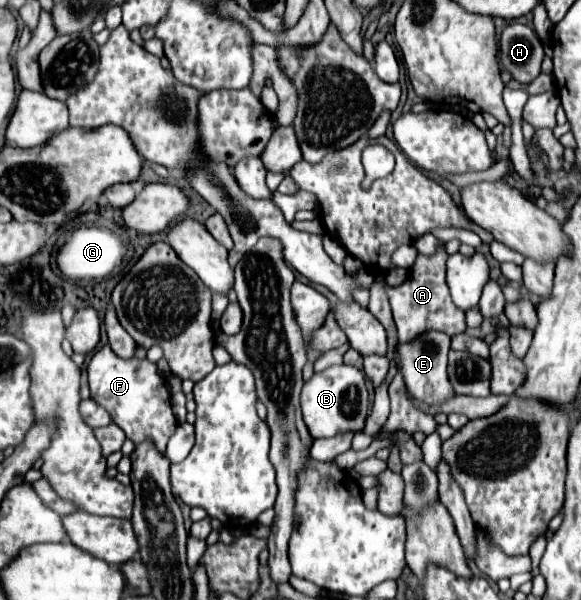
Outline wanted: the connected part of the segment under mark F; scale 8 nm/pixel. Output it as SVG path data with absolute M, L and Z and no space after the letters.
M106 345L88 363L88 381L92 399L110 411L112 421L126 433L128 439L140 443L142 439L152 439L160 451L166 449L166 441L176 429L176 419L170 405L170 393L166 389L164 377L156 371L156 365L148 359L118 359L114 351Z

